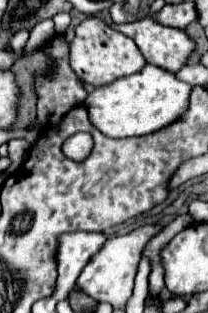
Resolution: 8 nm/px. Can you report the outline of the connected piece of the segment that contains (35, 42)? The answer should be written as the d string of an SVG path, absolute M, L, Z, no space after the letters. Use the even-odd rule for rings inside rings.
M48 18L48 20L42 20L42 22L38 22L34 28L32 28L32 32L30 32L30 40L28 40L28 44L26 44L26 56L30 56L32 52L36 52L42 44L46 44L50 38L54 36L54 22Z

